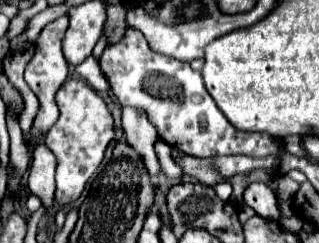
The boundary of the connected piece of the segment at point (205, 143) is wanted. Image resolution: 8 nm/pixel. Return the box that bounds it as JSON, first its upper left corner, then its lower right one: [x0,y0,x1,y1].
[100,27,286,157]

